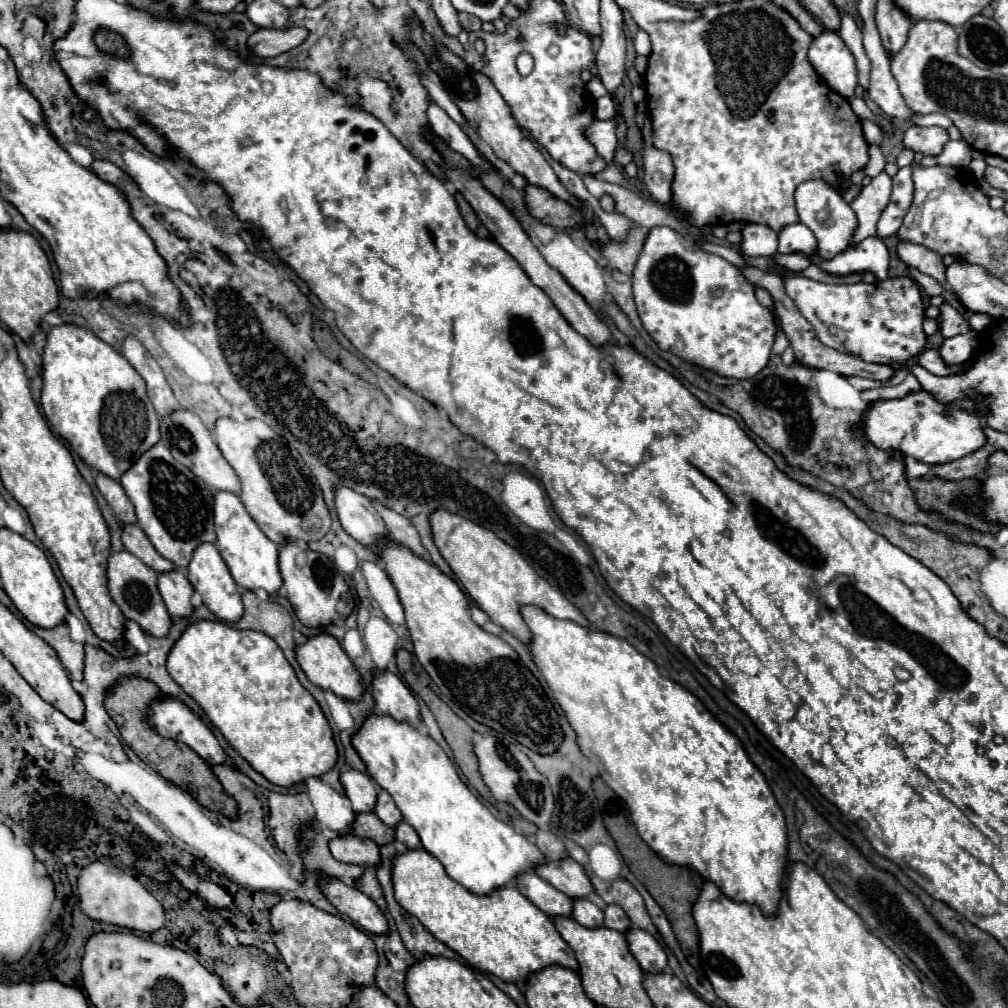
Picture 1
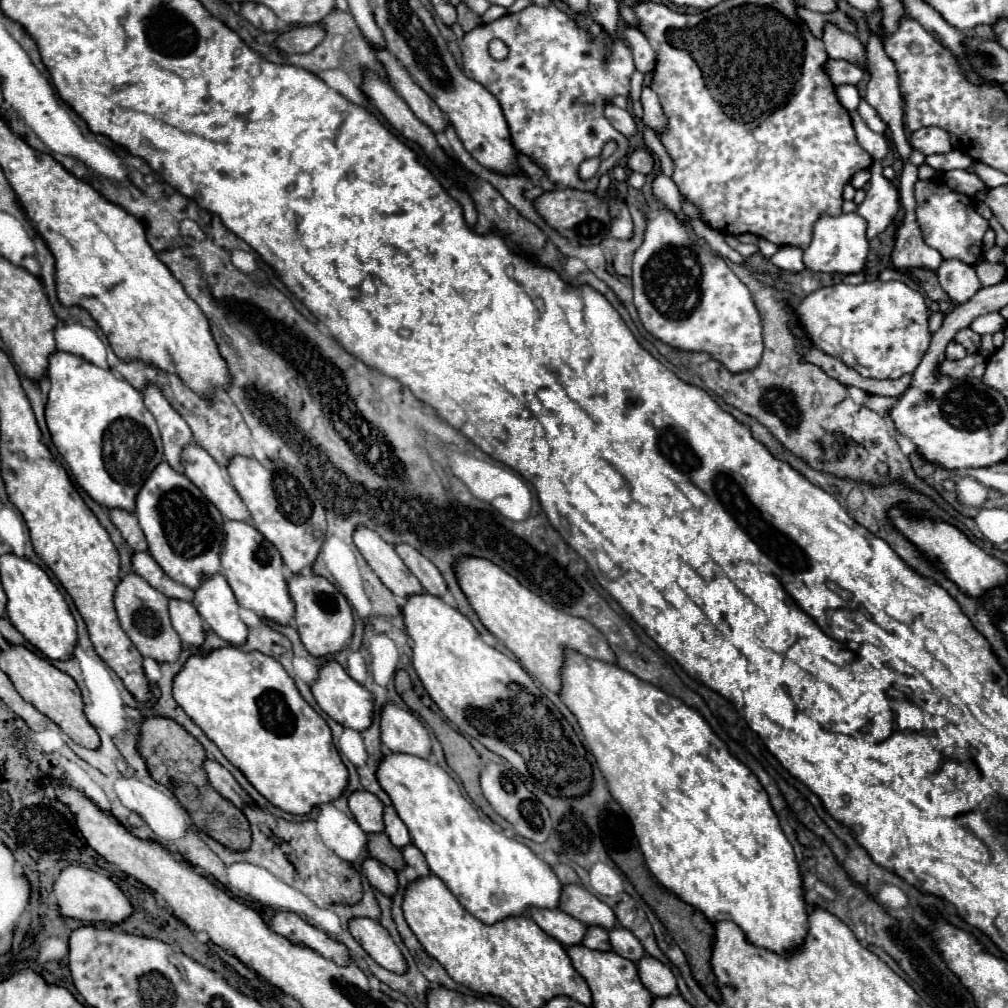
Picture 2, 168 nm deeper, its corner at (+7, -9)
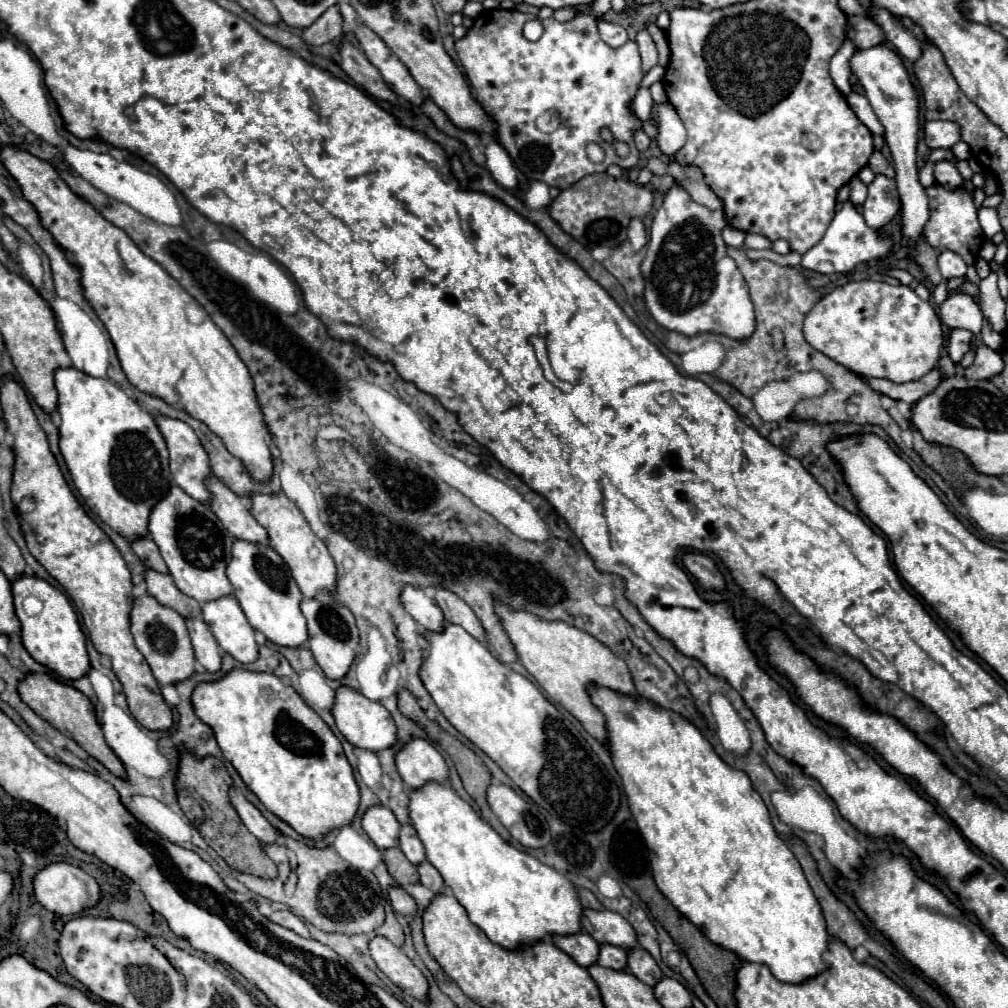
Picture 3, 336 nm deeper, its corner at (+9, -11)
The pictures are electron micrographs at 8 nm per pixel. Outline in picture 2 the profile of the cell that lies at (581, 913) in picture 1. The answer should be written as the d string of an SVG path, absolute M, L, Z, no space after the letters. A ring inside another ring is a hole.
M588 926L582 944L592 950L610 950L612 948L608 942L608 930L602 926Z

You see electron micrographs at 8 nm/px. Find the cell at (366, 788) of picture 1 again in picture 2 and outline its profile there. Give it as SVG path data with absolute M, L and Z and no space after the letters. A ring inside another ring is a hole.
M356 790L348 796L348 806L350 806L354 820L360 824L360 828L366 834L384 830L384 824L382 824L384 806L374 794L370 794L366 790Z

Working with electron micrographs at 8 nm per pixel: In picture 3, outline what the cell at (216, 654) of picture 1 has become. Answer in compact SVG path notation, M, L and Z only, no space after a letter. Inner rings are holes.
M232 670L224 680L198 684L192 694L192 704L196 716L214 730L222 756L236 768L244 784L258 796L268 812L290 824L300 836L316 842L324 840L330 832L352 824L352 818L360 808L360 790L354 780L354 770L340 740L328 724L306 706L290 684L284 684L278 676L266 672Z

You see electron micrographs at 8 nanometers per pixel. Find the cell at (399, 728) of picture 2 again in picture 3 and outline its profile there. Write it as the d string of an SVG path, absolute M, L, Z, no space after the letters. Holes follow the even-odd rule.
M414 738L396 756L398 772L410 790L418 790L428 782L450 786L450 770L442 754L426 740Z

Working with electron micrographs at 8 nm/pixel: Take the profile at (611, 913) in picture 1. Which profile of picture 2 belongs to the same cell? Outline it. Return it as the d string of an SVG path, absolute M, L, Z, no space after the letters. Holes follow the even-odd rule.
M614 926L608 930L608 936L610 936L610 944L612 944L612 950L632 962L640 960L644 956L644 950L642 950L642 944L638 942L638 938L634 934L630 934L630 930L622 928L622 926Z

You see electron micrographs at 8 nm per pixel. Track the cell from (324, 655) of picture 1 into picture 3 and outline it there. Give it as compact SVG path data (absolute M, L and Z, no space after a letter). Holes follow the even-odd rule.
M348 686L338 688L332 714L334 714L338 730L352 746L358 746L358 748L364 748L364 750L370 750L376 754L376 752L382 752L396 744L396 724L390 716L390 712L382 704L368 700L366 696L362 696L360 692L354 692Z

